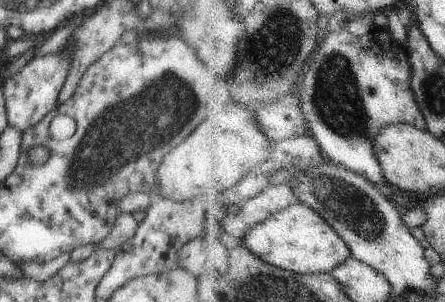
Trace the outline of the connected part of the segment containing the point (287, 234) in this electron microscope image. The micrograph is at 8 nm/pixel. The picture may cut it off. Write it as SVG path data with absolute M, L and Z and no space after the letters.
M298 202L256 225L245 237L246 243L268 263L304 274L333 274L354 255L350 243L308 203Z

